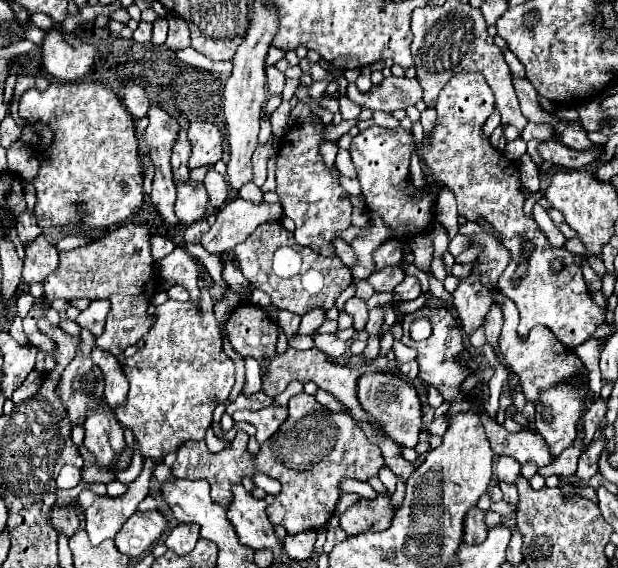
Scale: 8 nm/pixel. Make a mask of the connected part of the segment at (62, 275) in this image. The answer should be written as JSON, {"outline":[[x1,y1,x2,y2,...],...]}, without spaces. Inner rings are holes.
{"outline":[[123,224,111,230,107,236,93,240,85,246,79,246,69,252,59,252,59,268,45,278,45,298,43,304,35,302,29,314,23,318,23,330,31,344,43,352,53,352,53,340,45,338,37,328,37,322,45,318,51,302,57,298,75,300,75,298,105,298,111,302,109,320,105,332,99,336,99,348,121,356,127,346,137,344,153,326,153,316,147,314,147,308,159,288,155,272,155,262,151,256,151,232,147,224]]}

